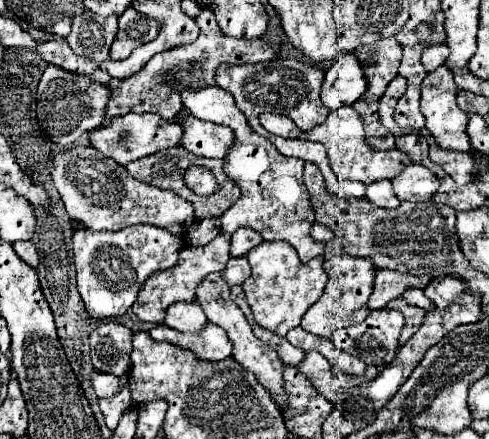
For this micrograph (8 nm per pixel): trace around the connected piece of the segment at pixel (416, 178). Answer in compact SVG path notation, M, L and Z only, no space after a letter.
M408 165L408 169L404 169L398 177L392 179L392 187L394 193L400 201L430 201L434 197L434 193L438 191L438 177L422 167L422 165Z

